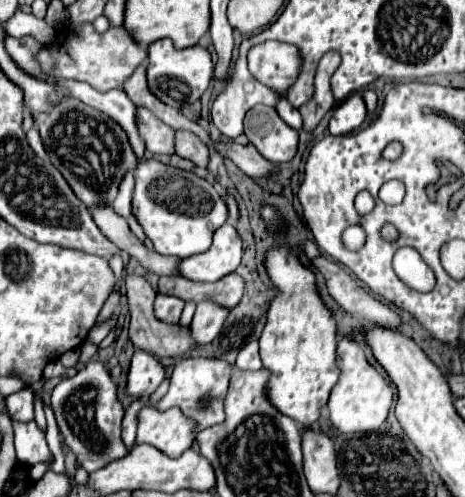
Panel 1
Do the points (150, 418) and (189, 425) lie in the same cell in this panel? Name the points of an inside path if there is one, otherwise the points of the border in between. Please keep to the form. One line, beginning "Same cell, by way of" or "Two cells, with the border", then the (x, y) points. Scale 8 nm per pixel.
Same cell, by way of (170, 420)

